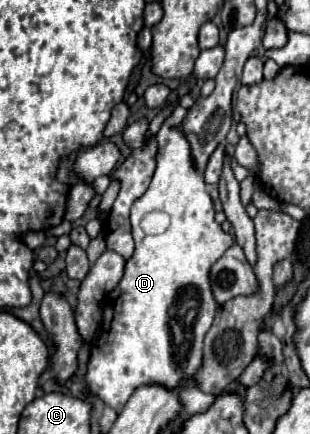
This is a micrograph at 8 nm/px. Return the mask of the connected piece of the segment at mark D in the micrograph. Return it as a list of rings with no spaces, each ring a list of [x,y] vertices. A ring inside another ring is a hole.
[[[176,105],[156,133],[156,171],[148,191],[132,205],[130,211],[136,247],[132,257],[126,261],[124,277],[120,279],[118,287],[106,297],[108,307],[104,307],[104,321],[100,325],[102,333],[92,343],[90,361],[84,375],[88,389],[118,413],[122,411],[132,391],[140,385],[162,383],[166,387],[176,387],[182,379],[196,375],[198,367],[202,365],[204,333],[210,329],[218,309],[218,303],[212,297],[210,289],[210,269],[234,243],[232,235],[224,233],[222,227],[216,223],[214,205],[206,191],[204,177],[192,161],[188,137],[182,129],[186,115],[188,109]],[[152,213],[168,215],[168,227],[150,227],[152,221],[148,221],[148,215]]]

